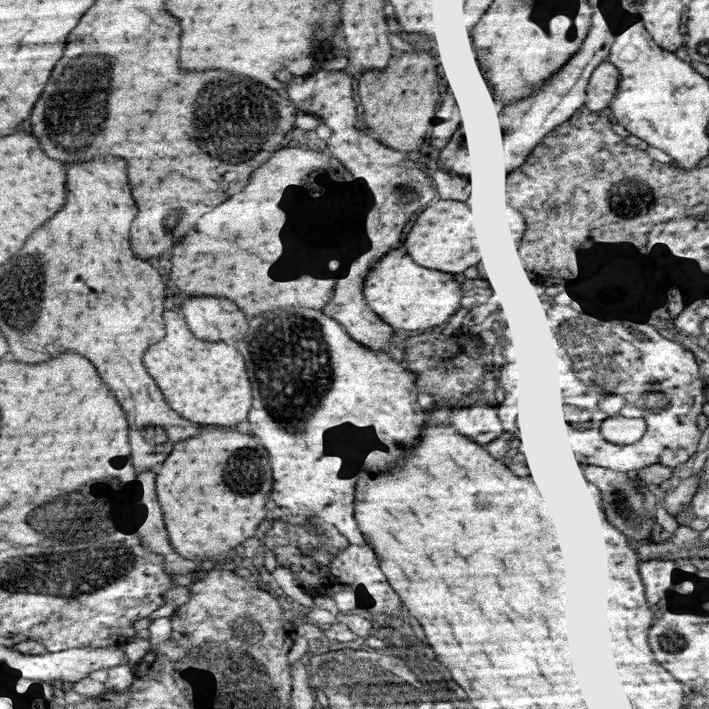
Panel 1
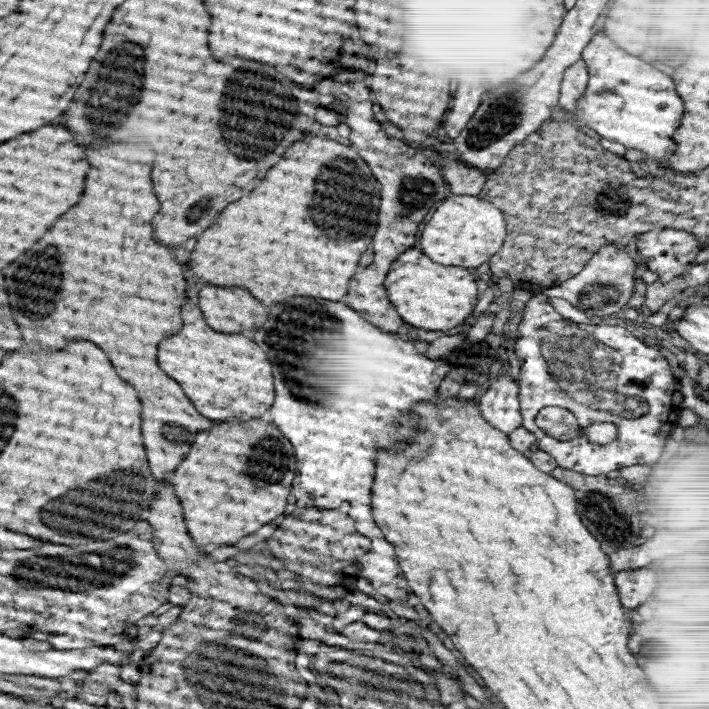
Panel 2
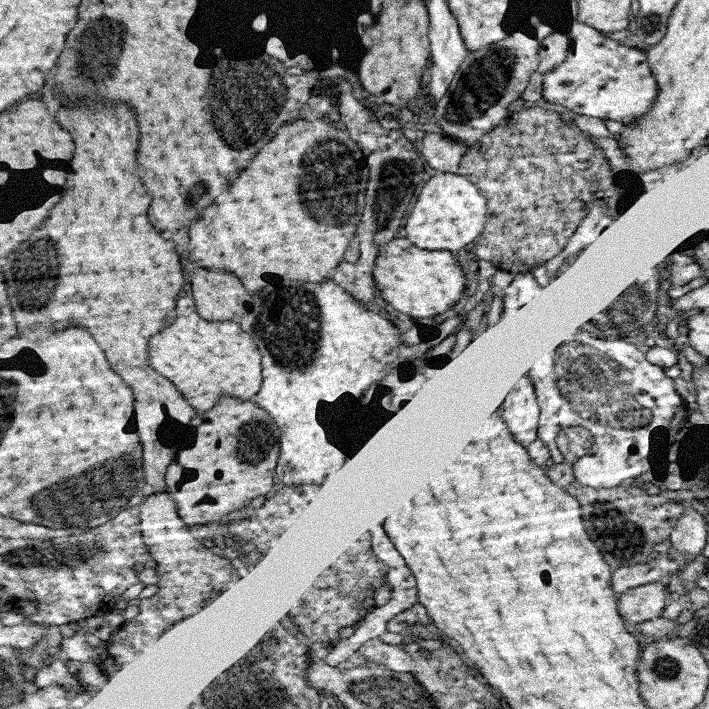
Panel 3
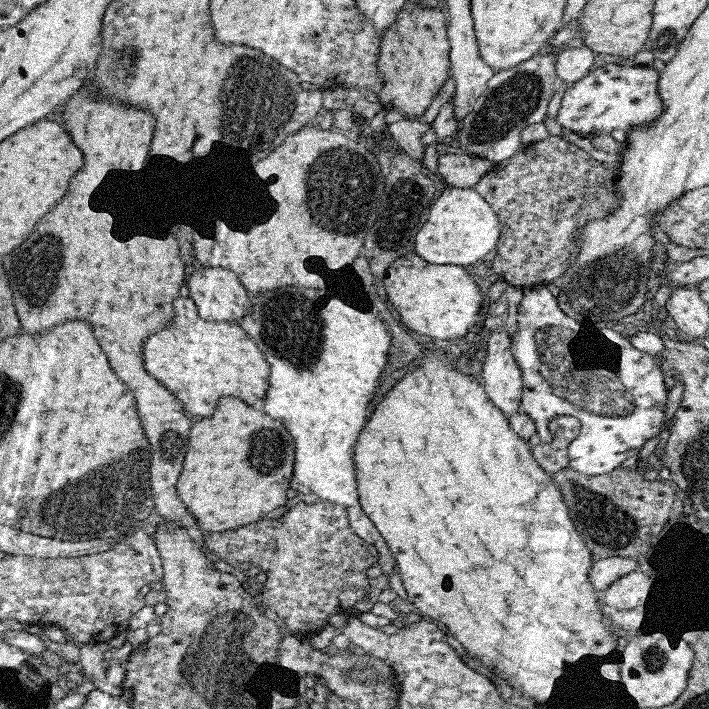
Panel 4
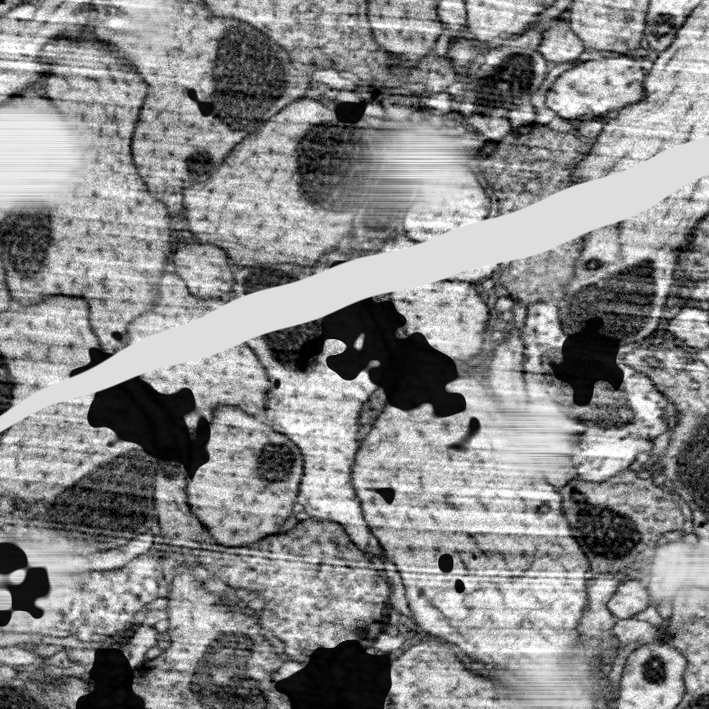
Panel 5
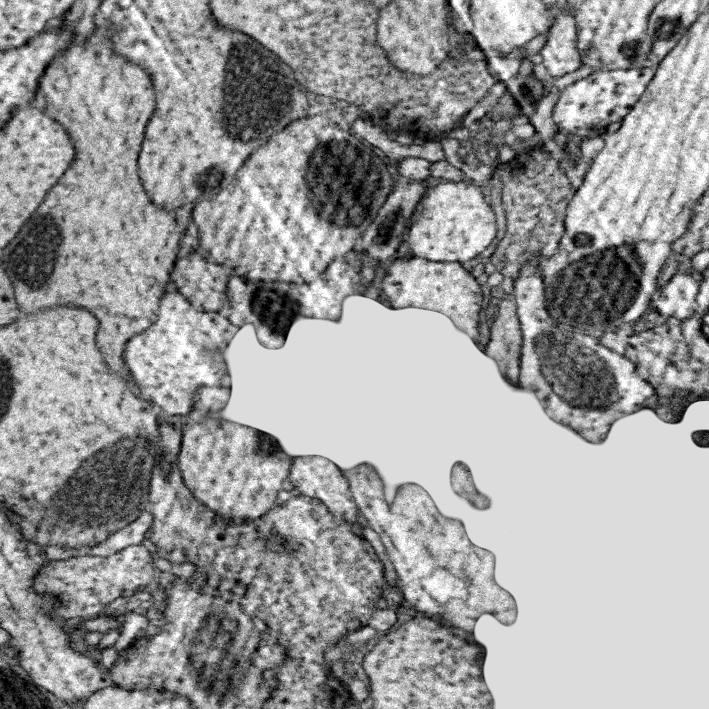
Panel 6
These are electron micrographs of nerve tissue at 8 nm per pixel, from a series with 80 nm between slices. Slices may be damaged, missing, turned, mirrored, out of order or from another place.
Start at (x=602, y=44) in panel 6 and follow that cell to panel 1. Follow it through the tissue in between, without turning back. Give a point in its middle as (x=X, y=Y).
(x=660, y=10)

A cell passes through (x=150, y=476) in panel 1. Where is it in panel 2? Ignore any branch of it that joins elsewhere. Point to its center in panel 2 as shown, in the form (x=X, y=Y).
(x=220, y=682)

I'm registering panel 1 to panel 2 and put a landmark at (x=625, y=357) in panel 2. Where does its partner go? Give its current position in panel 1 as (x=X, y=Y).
(x=643, y=354)

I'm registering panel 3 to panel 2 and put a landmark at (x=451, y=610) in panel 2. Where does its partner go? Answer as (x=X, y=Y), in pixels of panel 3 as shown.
(x=465, y=626)

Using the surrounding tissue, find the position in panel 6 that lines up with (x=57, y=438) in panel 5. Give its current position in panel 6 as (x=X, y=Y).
(x=55, y=433)

